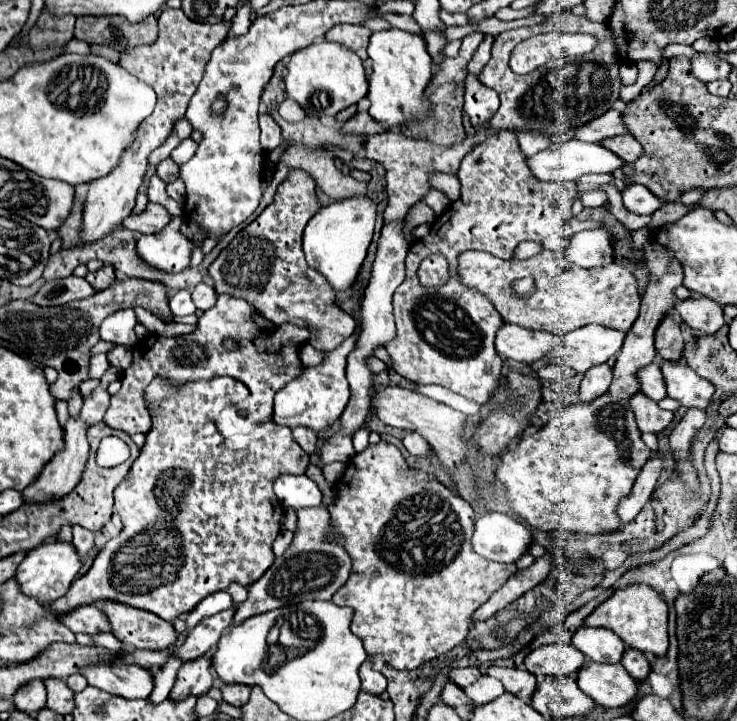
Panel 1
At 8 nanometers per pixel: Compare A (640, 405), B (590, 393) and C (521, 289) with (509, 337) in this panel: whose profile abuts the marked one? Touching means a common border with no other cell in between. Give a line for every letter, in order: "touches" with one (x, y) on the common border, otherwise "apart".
A: apart
B: apart
C: apart

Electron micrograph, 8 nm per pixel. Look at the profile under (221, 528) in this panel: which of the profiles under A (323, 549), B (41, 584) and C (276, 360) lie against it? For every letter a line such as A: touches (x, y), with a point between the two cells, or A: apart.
A: touches (263, 574)
B: touches (65, 592)
C: touches (185, 384)

